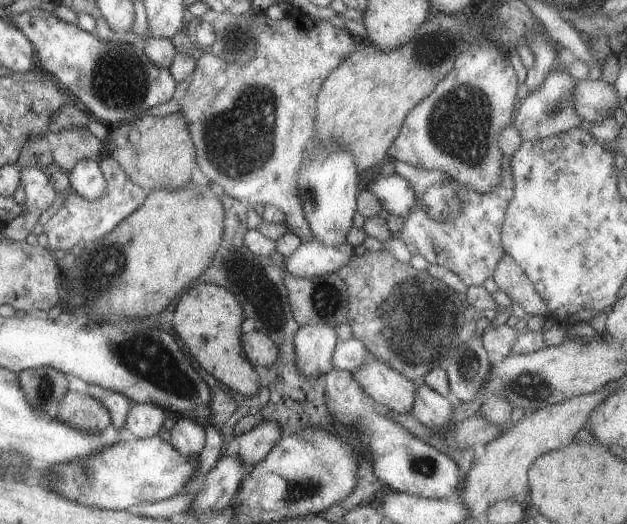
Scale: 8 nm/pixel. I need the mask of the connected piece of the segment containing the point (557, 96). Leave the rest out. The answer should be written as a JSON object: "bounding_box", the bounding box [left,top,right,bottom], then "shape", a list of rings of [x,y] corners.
{"bounding_box":[510,70,583,141],"shape":[[[563,70],[550,71],[535,92],[527,93],[510,123],[519,132],[523,141],[541,140],[579,127],[583,120],[573,110],[573,100],[571,100],[571,88],[575,82],[576,80]]]}

